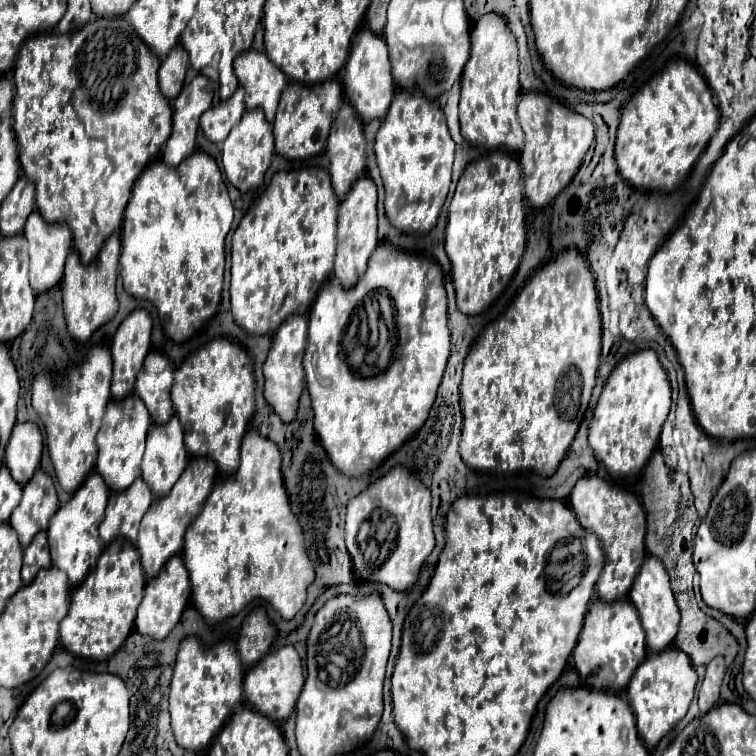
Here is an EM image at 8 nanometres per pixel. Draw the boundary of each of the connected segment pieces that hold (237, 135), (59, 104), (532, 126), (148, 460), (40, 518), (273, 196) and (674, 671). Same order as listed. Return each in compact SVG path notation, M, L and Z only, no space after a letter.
M246 111L238 127L228 135L222 147L222 165L228 181L240 191L246 193L256 189L264 183L264 173L274 157L274 139L272 139L272 125L264 119L260 111Z
M126 17L92 19L88 25L84 25L80 31L76 31L72 35L60 35L60 33L34 35L22 43L22 49L18 53L16 67L14 67L16 95L14 95L14 109L12 109L12 115L14 115L12 129L16 135L16 145L18 145L18 161L22 165L24 175L28 177L28 181L32 181L36 185L36 209L38 209L38 213L48 223L66 223L70 227L74 249L78 251L82 263L92 263L92 259L98 255L102 243L116 229L120 229L124 207L130 199L130 191L132 191L136 177L160 155L164 143L168 141L168 135L172 133L172 109L170 109L170 103L164 99L164 95L160 95L158 69L160 69L160 59L132 31Z
M540 93L522 95L518 105L518 119L524 131L524 149L520 153L524 191L530 205L540 209L552 203L576 175L588 147L594 141L594 125L560 101Z
M172 419L168 427L150 427L142 461L142 479L154 497L164 497L170 493L186 469L188 459L190 455L184 447L184 431L178 419Z
M40 469L22 491L22 503L14 509L10 525L16 529L20 545L28 547L36 533L48 529L52 515L58 511L58 497L52 479Z
M320 167L302 171L280 171L272 177L264 195L244 215L232 235L232 279L230 299L232 317L238 327L250 335L274 333L290 315L306 315L320 291L330 279L336 253L336 193L330 185L328 171Z
M668 649L662 653L648 653L646 661L636 669L630 685L628 685L628 701L636 715L636 729L638 737L644 741L648 749L654 749L658 741L678 725L688 713L688 707L694 699L698 675L682 651Z

